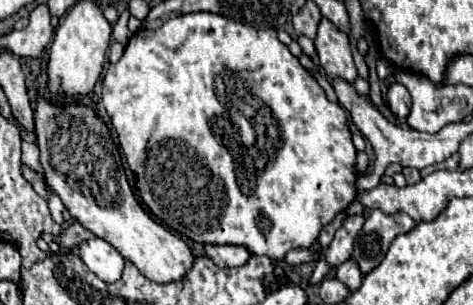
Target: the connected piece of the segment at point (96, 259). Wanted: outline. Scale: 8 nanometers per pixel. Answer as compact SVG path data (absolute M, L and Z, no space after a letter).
M92 237L88 241L82 241L78 249L80 249L80 259L102 281L114 283L120 279L124 269L124 257L110 243L106 243L100 237Z

